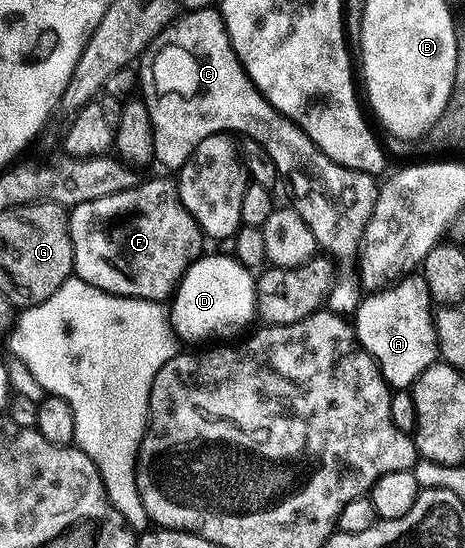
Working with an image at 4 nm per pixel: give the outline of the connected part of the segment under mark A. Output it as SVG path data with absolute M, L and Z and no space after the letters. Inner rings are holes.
M419 274L400 277L393 285L366 295L353 314L357 341L374 359L392 389L408 389L433 362L438 361L439 330L427 284Z

